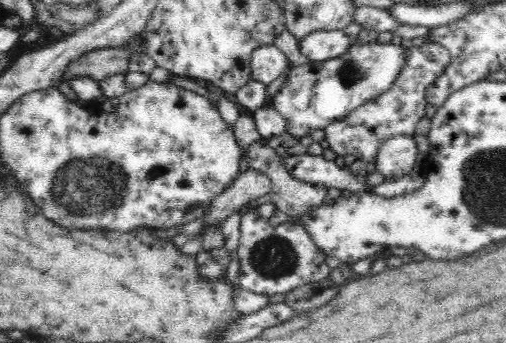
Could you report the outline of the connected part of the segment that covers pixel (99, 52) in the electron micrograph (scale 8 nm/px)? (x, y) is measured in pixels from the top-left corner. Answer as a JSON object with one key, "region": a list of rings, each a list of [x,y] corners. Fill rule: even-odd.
{"region":[[[143,36],[131,43],[128,47],[105,47],[98,48],[82,54],[73,60],[65,70],[61,81],[67,81],[70,77],[88,76],[97,81],[113,74],[126,73],[129,65],[129,58],[135,52],[146,50],[146,41]]]}

